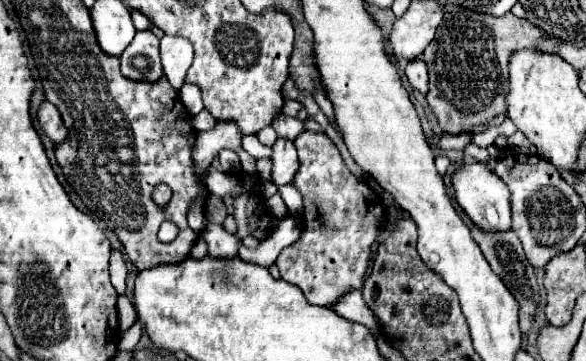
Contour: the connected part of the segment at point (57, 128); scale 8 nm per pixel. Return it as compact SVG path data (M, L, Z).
M44 101L38 109L38 121L40 121L40 127L42 131L52 139L52 143L60 145L68 135L68 129L64 127L62 123L62 117L58 113L58 109L50 103L50 101Z

